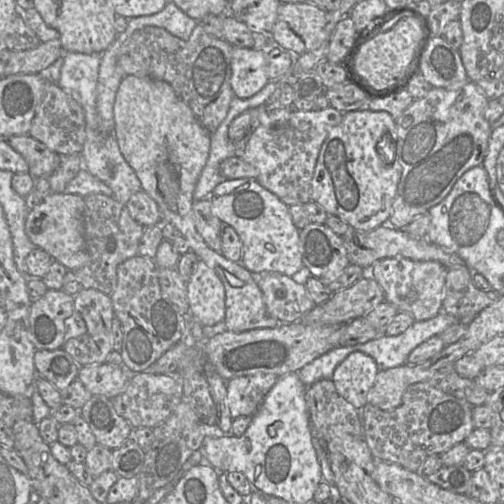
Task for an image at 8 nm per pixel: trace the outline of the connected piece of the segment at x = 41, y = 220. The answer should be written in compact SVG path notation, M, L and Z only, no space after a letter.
M51 193L29 210L25 232L31 242L50 254L68 271L78 270L87 264L89 255L83 236L84 197L67 193Z

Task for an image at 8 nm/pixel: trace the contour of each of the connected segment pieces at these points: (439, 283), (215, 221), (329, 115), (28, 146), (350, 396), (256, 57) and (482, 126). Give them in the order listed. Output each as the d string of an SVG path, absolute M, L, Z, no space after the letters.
M403 257L380 259L369 269L368 276L375 279L385 294L385 301L410 313L415 321L428 320L442 311L447 268L437 261L416 261Z
M209 199L194 201L193 213L196 229L205 243L213 250L221 250L221 234L224 224L212 212Z
M329 106L322 110L293 111L287 123L282 125L259 124L250 133L241 158L259 170L258 183L288 207L305 205L311 200L311 181L320 149L343 115Z
M29 134L12 136L6 140L15 151L23 156L28 164L29 174L35 179L41 177L48 179L58 167L60 155Z
M356 351L350 353L336 367L332 381L338 394L358 409L367 403L367 395L378 371L371 356Z
M233 48L231 87L235 97L250 98L269 81L266 53L263 50Z
M471 81L459 89L432 87L429 93L412 104L396 119L396 154L402 174L388 224L403 229L416 217L428 213L451 191L456 181L469 169L480 166L488 152L491 124L484 113L489 99Z

